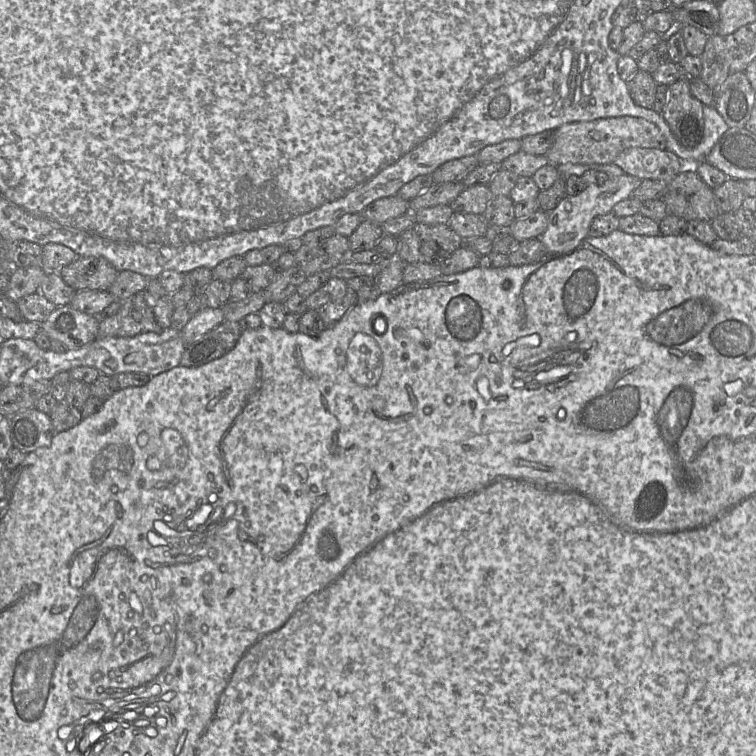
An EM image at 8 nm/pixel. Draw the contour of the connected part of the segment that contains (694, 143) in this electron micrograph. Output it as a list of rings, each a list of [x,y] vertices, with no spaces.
[[[682,78],[669,86],[669,98],[662,116],[680,146],[696,149],[704,132],[704,105],[690,91],[689,78]]]

